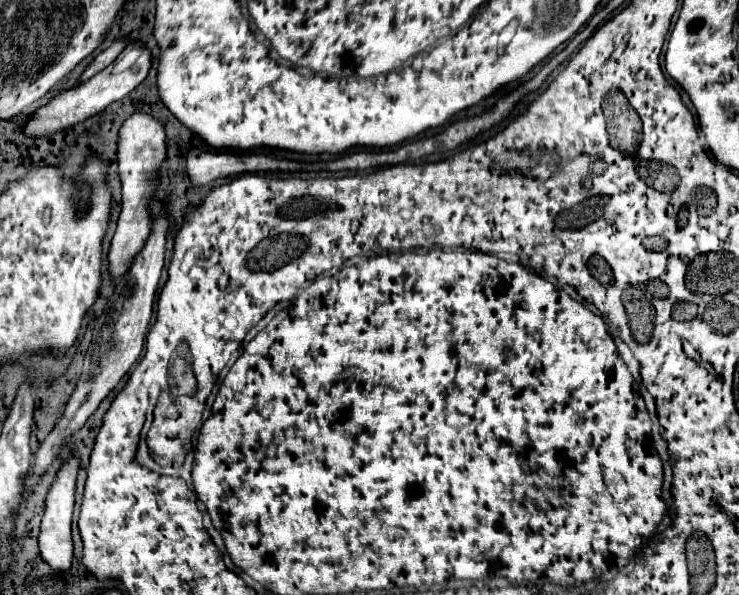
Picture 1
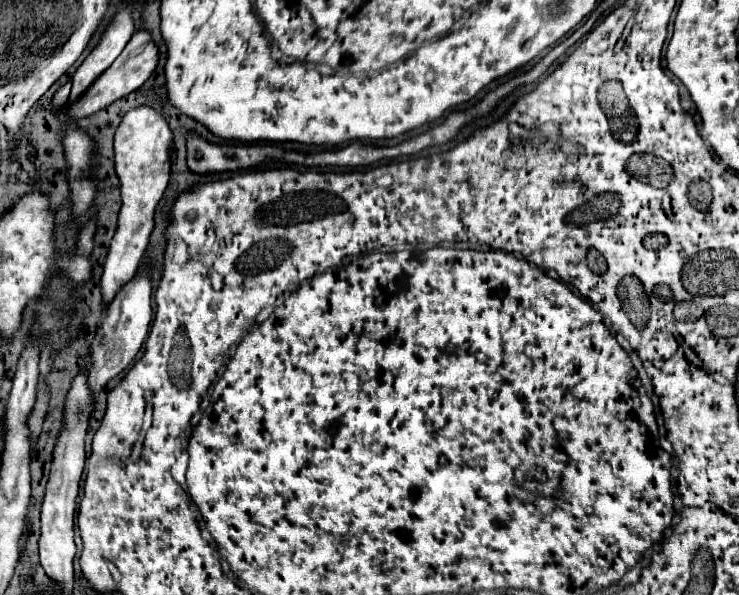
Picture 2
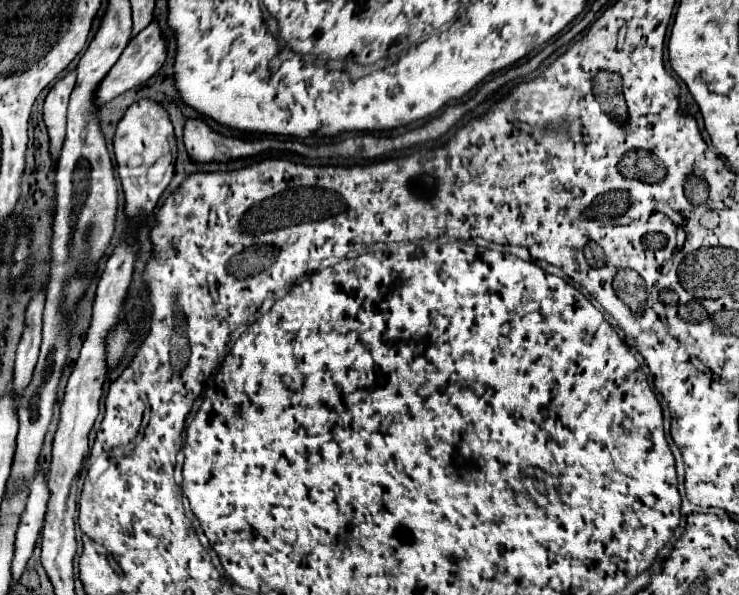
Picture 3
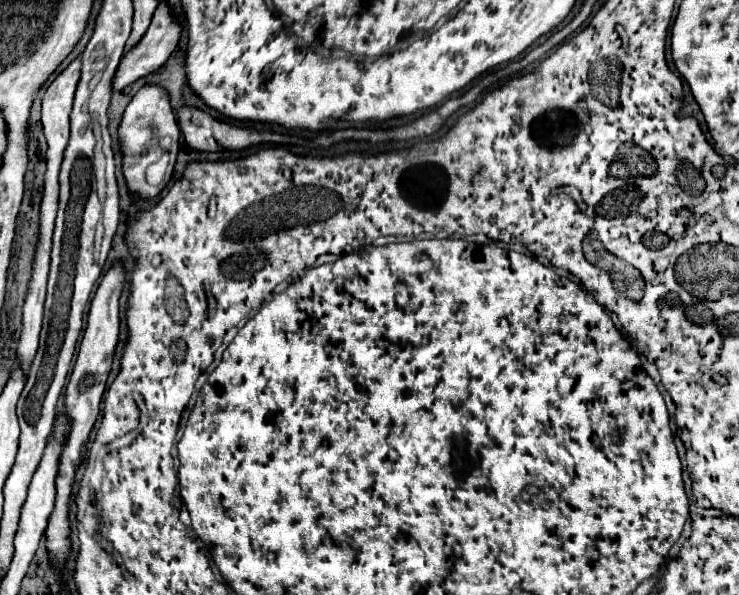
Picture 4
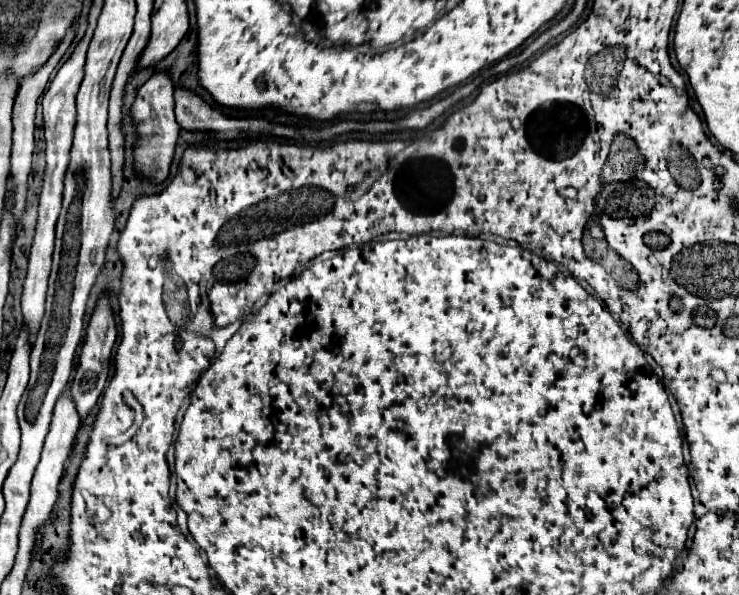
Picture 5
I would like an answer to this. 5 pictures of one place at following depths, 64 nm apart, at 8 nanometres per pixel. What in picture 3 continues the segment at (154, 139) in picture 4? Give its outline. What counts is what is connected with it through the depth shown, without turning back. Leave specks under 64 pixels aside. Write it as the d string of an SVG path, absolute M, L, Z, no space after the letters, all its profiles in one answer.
M140 98L136 100L120 120L114 134L114 152L118 162L118 176L122 180L122 190L126 196L126 216L134 220L142 220L152 212L164 188L170 184L174 176L176 162L176 134L170 122L166 108L152 100Z

